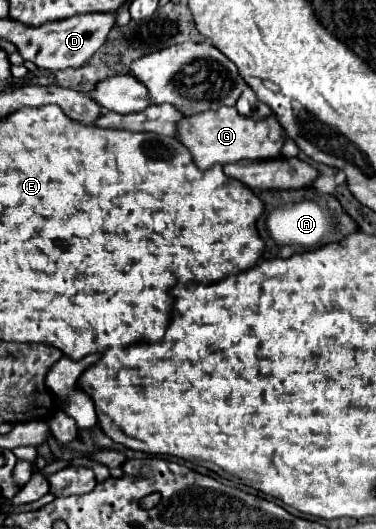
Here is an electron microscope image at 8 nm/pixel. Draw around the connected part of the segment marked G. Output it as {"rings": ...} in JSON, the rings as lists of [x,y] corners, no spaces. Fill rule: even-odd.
{"rings":[[[220,107],[216,111],[210,109],[198,115],[182,117],[178,121],[176,139],[182,141],[182,145],[186,145],[198,169],[210,169],[216,163],[226,165],[226,163],[236,163],[242,159],[248,159],[248,161],[274,159],[274,157],[280,157],[280,151],[284,145],[282,127],[274,115],[266,119],[250,119],[250,117],[242,117],[234,107]]]}

